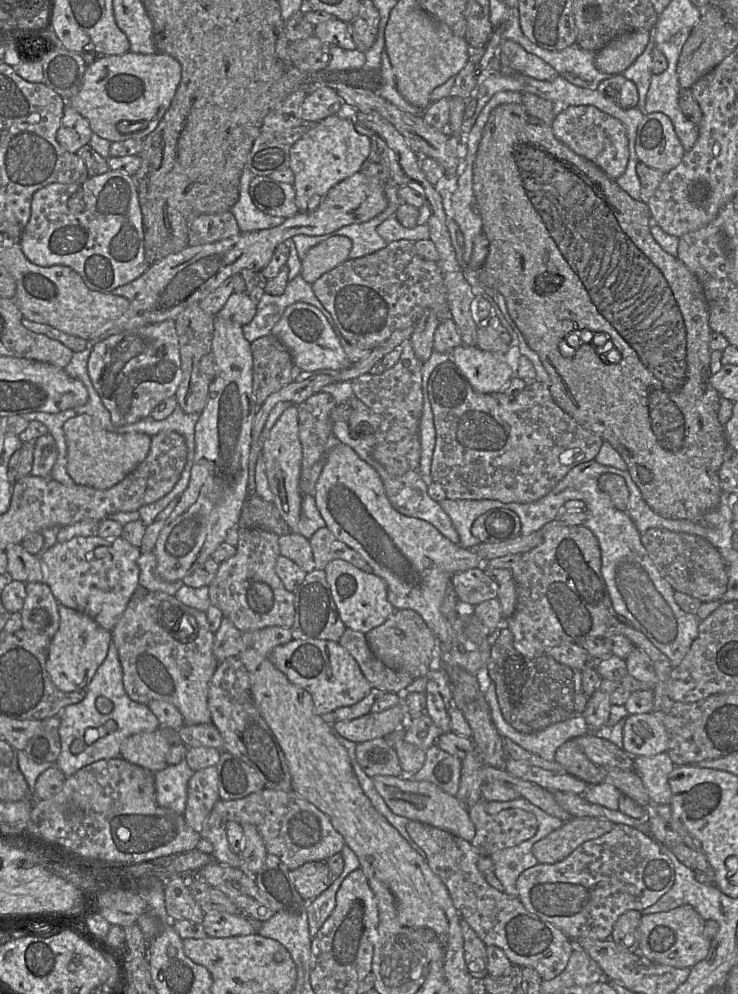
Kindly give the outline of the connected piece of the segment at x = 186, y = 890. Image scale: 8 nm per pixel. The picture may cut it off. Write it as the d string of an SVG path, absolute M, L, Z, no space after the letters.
M171 877L164 886L165 908L171 920L202 923L205 913L195 901L185 877Z

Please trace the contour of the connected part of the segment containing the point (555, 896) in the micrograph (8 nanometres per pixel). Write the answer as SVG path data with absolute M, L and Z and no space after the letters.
M615 824L609 832L598 838L582 843L565 859L553 864L537 863L533 867L523 871L517 879L517 890L518 898L529 912L537 915L543 921L551 923L561 930L569 939L591 938L595 940L606 940L611 938L614 924L623 913L629 910L641 911L653 905L672 887L674 879L675 873L673 864L670 858L661 851L660 843L654 839L652 835L645 835L636 828L626 824Z

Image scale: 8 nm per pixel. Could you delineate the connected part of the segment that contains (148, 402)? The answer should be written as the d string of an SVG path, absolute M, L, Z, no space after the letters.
M175 320L112 334L91 346L88 374L115 426L150 417L156 405L175 396L182 380Z

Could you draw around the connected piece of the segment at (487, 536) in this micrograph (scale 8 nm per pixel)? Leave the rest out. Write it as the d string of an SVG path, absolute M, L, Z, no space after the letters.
M495 508L476 518L471 533L481 543L499 543L521 535L521 523L512 510Z

